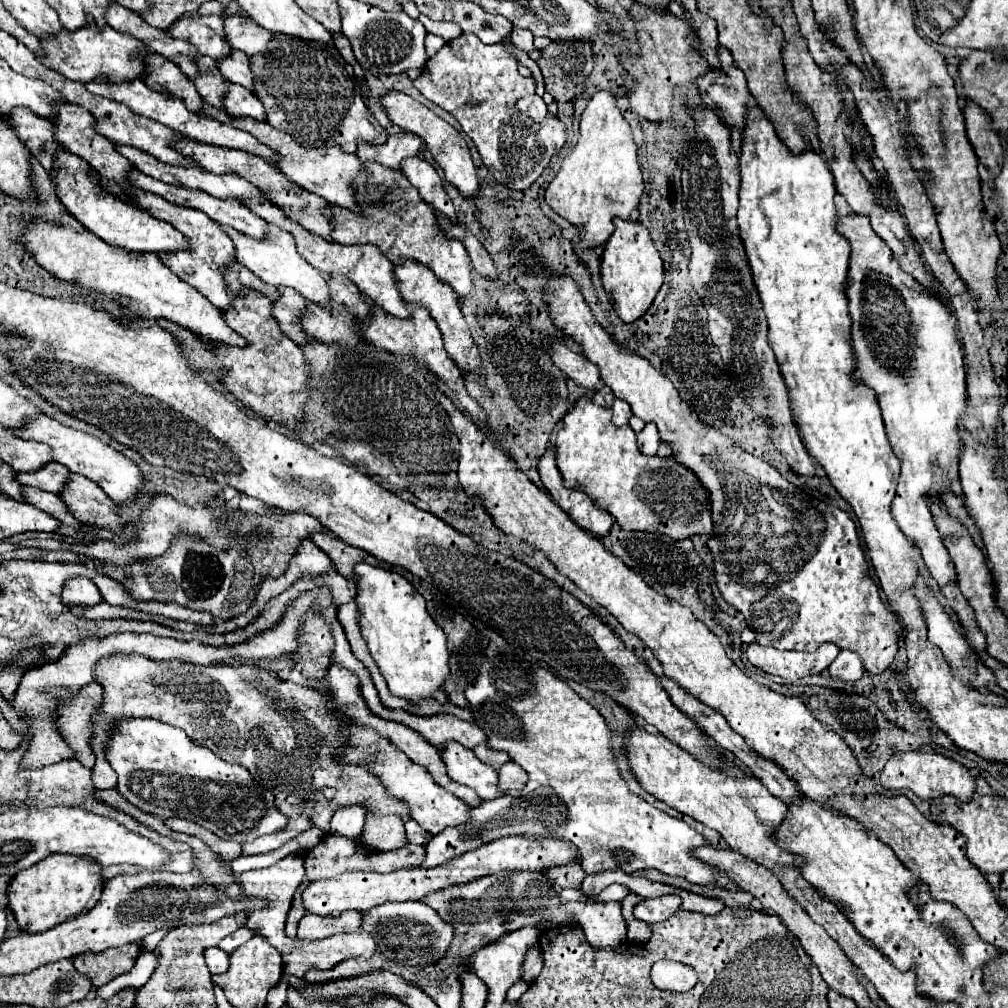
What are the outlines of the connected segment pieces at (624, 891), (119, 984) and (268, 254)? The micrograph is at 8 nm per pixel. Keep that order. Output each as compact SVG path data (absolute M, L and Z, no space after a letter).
M614 884L614 886L608 886L606 890L602 890L594 900L618 900L622 902L626 896L630 894L630 890L626 886L620 886L620 884Z
M146 950L146 952L142 952L142 954L138 956L134 968L132 968L128 974L122 974L122 976L114 978L112 982L104 984L102 988L96 988L94 994L96 994L96 996L102 996L102 998L112 998L116 992L120 992L120 990L124 990L124 988L130 988L130 986L140 988L140 986L144 986L144 982L150 978L152 968L156 968L156 954L152 954L152 952Z
M268 224L268 230L264 234L264 238L252 238L252 236L246 236L234 228L228 228L228 226L222 226L222 230L232 238L234 242L234 254L236 254L236 260L246 266L248 270L252 270L260 280L264 280L266 284L270 286L290 286L294 290L298 290L306 300L312 300L312 302L318 302L322 304L324 308L328 308L328 284L324 280L324 276L312 268L296 250L296 244L292 242L292 236L284 230L280 230L278 226L274 224Z

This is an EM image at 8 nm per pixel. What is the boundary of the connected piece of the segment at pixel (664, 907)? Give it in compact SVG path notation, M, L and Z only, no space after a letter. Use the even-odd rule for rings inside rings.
M660 896L660 898L648 898L642 904L636 906L636 918L648 922L648 924L656 924L656 922L664 922L670 916L674 916L680 910L680 896Z

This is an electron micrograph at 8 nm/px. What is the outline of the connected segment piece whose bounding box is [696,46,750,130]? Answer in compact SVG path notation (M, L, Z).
M718 46L718 60L720 60L720 70L710 70L702 74L696 80L696 84L700 86L702 100L712 102L712 106L716 106L724 114L722 122L728 124L730 128L738 126L742 130L746 118L746 106L750 100L744 72L734 66L732 56L724 46Z

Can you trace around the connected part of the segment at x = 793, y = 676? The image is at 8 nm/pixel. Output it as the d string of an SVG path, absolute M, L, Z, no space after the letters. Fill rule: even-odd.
M830 642L820 646L816 652L780 652L770 646L760 646L760 644L750 644L746 650L746 658L750 660L752 666L786 678L786 680L798 680L804 676L820 674L824 672L832 660L838 656L838 648Z

